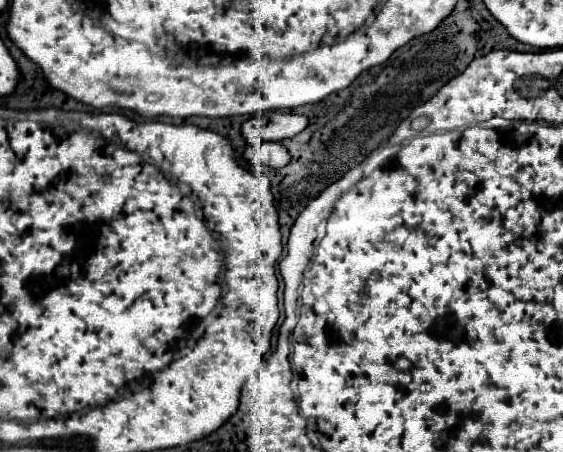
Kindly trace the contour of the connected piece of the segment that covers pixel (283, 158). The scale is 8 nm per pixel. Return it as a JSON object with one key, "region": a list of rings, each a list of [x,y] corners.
{"region":[[[264,141],[256,147],[248,147],[246,157],[254,167],[266,165],[266,167],[274,167],[274,169],[284,167],[290,161],[290,153],[280,141]]]}

